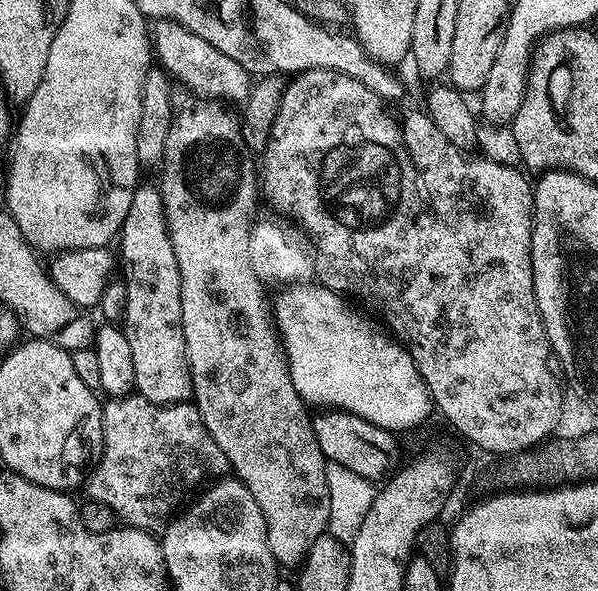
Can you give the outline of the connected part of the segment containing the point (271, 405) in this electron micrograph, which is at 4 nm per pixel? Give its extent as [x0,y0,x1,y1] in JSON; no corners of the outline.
[159,97,331,569]

